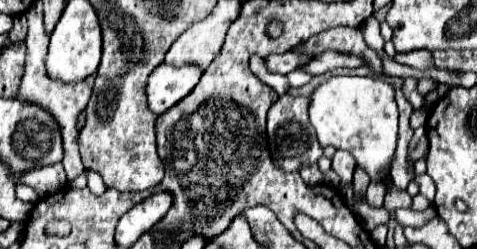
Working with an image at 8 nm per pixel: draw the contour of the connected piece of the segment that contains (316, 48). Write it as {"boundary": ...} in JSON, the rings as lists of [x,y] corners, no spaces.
{"boundary":[[[331,28],[323,34],[317,34],[315,38],[309,38],[303,46],[299,46],[299,50],[295,52],[307,52],[307,54],[321,54],[325,50],[335,50],[335,52],[343,52],[343,54],[355,54],[363,60],[367,60],[369,68],[375,72],[381,72],[381,58],[379,54],[369,48],[363,40],[363,34],[359,28]]]}

